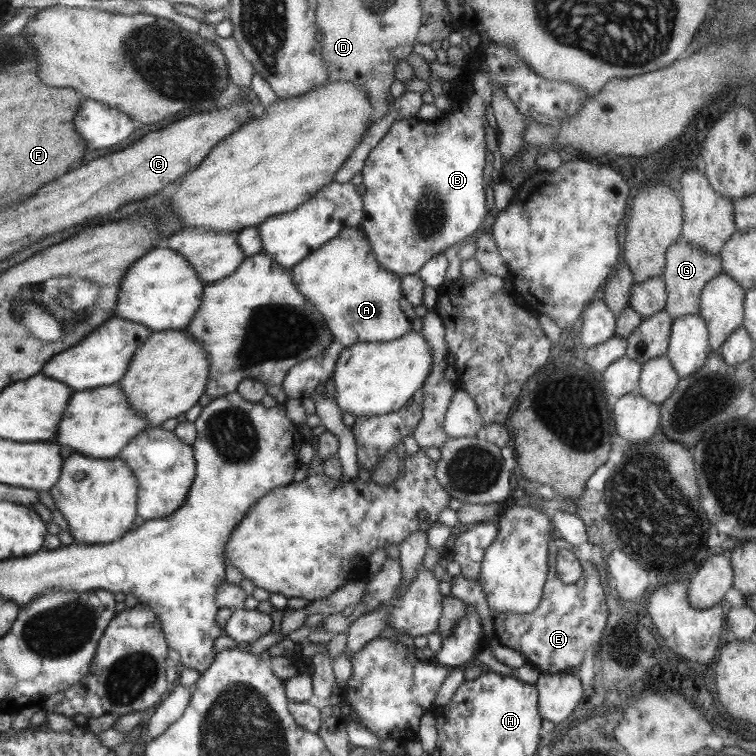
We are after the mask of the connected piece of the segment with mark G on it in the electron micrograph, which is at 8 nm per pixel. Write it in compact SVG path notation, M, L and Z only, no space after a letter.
M678 240L667 248L665 258L666 265L664 272L661 274L663 280L666 281L665 312L669 314L672 321L679 316L698 314L698 309L701 307L702 288L722 272L722 262L719 254L711 256L711 254L707 254L707 252L687 244L687 242Z

